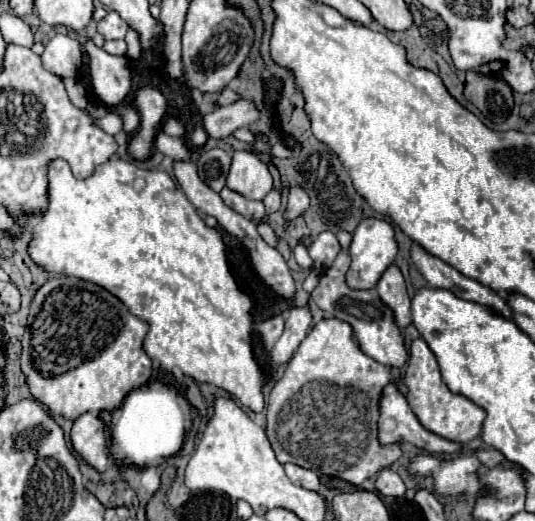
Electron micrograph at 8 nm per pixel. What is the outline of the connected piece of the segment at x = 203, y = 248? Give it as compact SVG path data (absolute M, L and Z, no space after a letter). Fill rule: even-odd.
M53 159L47 165L47 181L49 181L49 185L47 185L47 195L49 195L47 211L45 213L35 213L35 215L23 215L21 213L21 223L27 227L27 231L31 231L31 243L27 247L27 253L29 253L31 261L35 265L43 267L49 273L77 277L77 279L83 279L83 281L89 281L93 285L103 287L105 291L113 293L119 301L123 301L125 307L135 317L145 319L149 323L149 331L145 335L145 353L151 359L159 361L159 365L165 371L171 371L171 369L179 367L185 375L193 377L199 383L211 383L211 385L217 385L217 387L225 389L227 393L237 397L241 401L241 405L249 407L251 411L255 411L255 413L263 411L263 405L265 405L263 403L263 393L261 393L263 375L259 371L257 361L251 355L251 313L249 313L251 311L251 299L243 291L239 291L233 275L229 273L229 265L227 265L227 259L225 259L225 243L223 243L221 235L215 229L211 229L211 227L207 227L203 223L197 209L191 205L191 201L185 197L185 193L175 185L175 181L165 171L145 171L145 169L139 169L133 163L127 163L123 159L109 159L103 165L97 165L95 171L85 179L75 179L67 161ZM137 177L143 177L147 181L145 189L141 189L141 191L137 191L133 187L133 181Z

